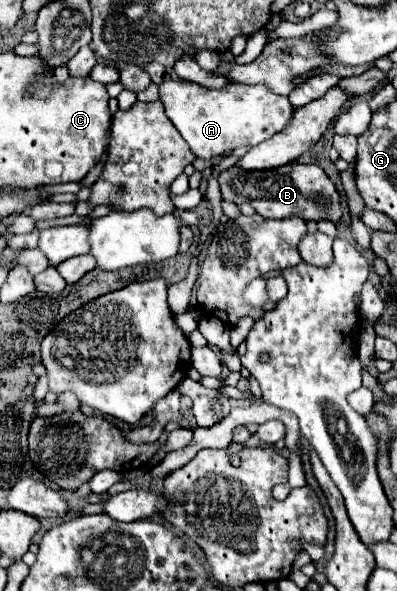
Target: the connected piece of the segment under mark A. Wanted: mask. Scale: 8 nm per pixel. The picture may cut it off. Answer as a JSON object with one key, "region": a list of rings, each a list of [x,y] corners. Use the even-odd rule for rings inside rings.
{"region":[[[165,82],[159,86],[161,102],[167,108],[169,120],[181,132],[199,158],[211,160],[225,152],[225,148],[257,146],[289,126],[293,106],[287,96],[273,94],[265,84],[237,84],[229,82],[221,90],[205,88],[193,82]]]}

